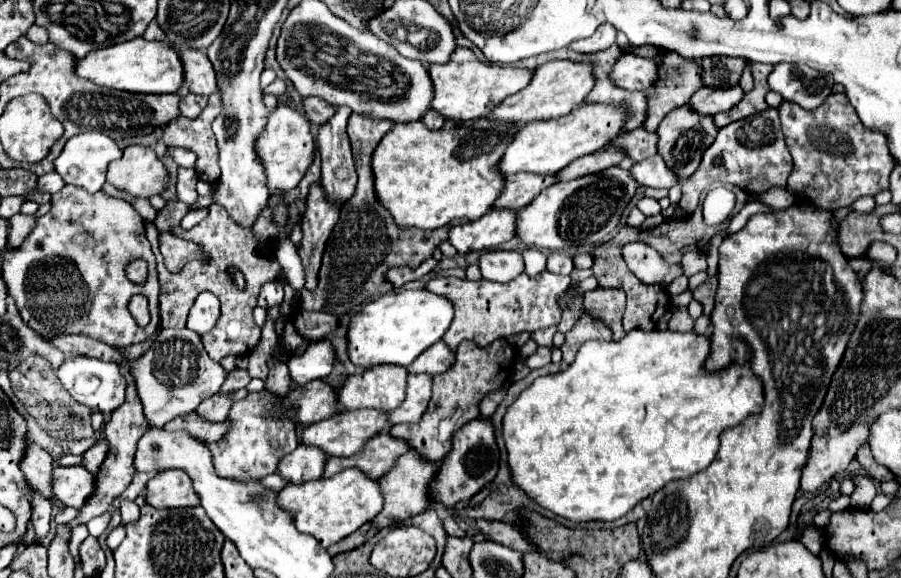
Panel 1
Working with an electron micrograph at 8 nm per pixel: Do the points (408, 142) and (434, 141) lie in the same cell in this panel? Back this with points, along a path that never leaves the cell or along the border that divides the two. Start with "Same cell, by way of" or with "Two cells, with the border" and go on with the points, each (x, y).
Same cell, by way of (417, 137)

